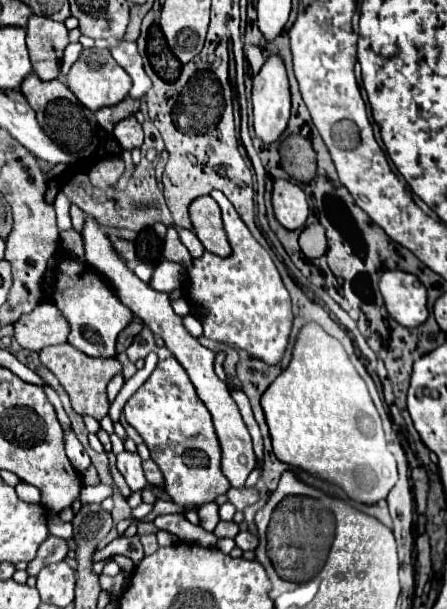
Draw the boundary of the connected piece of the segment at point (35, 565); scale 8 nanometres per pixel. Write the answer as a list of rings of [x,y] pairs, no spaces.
[[[48,536],[48,538],[42,542],[42,546],[40,546],[38,556],[28,564],[26,572],[28,572],[30,576],[36,576],[46,562],[64,560],[66,554],[68,554],[68,544],[66,544],[66,540],[64,540],[64,538],[56,538],[56,536]]]

